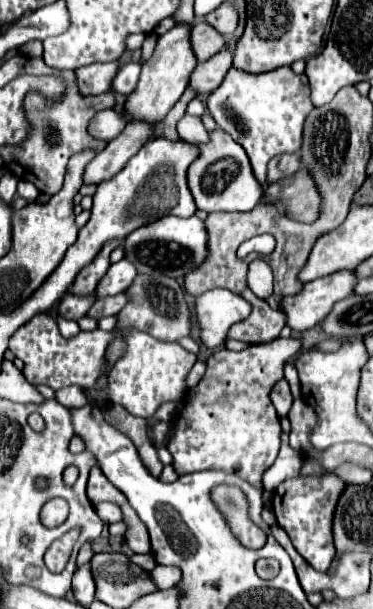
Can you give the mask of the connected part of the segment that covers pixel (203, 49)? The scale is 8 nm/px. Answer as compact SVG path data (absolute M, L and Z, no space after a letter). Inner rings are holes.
M203 20L197 22L191 30L191 44L193 44L193 52L199 62L205 62L213 54L221 52L227 46L227 42L229 42L227 36L223 36L221 32L211 28L211 24L207 24Z

